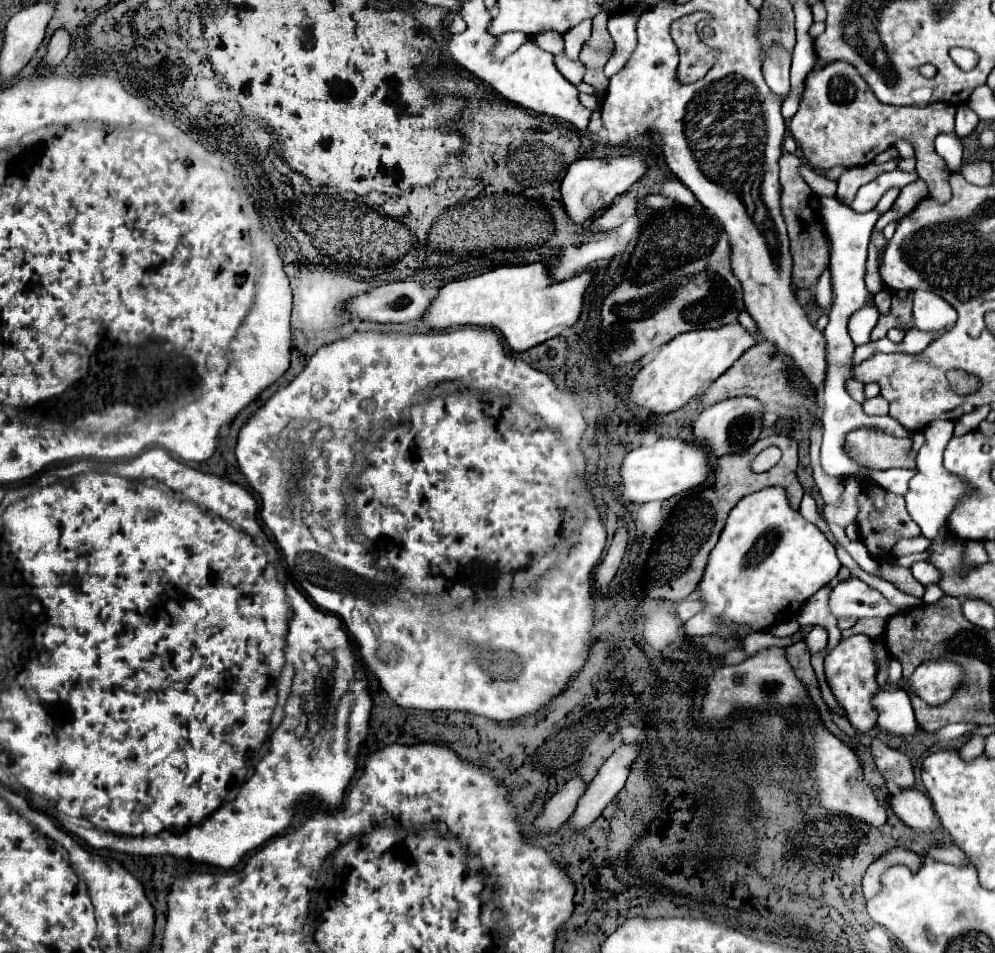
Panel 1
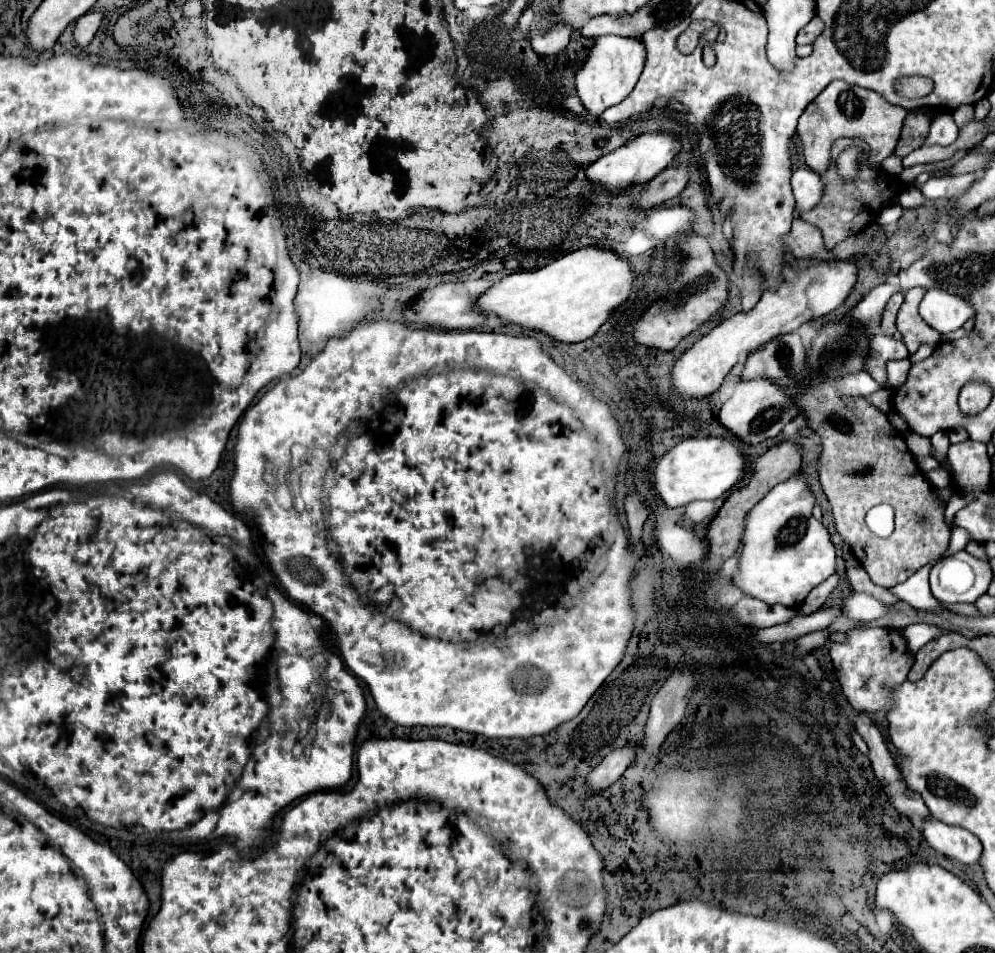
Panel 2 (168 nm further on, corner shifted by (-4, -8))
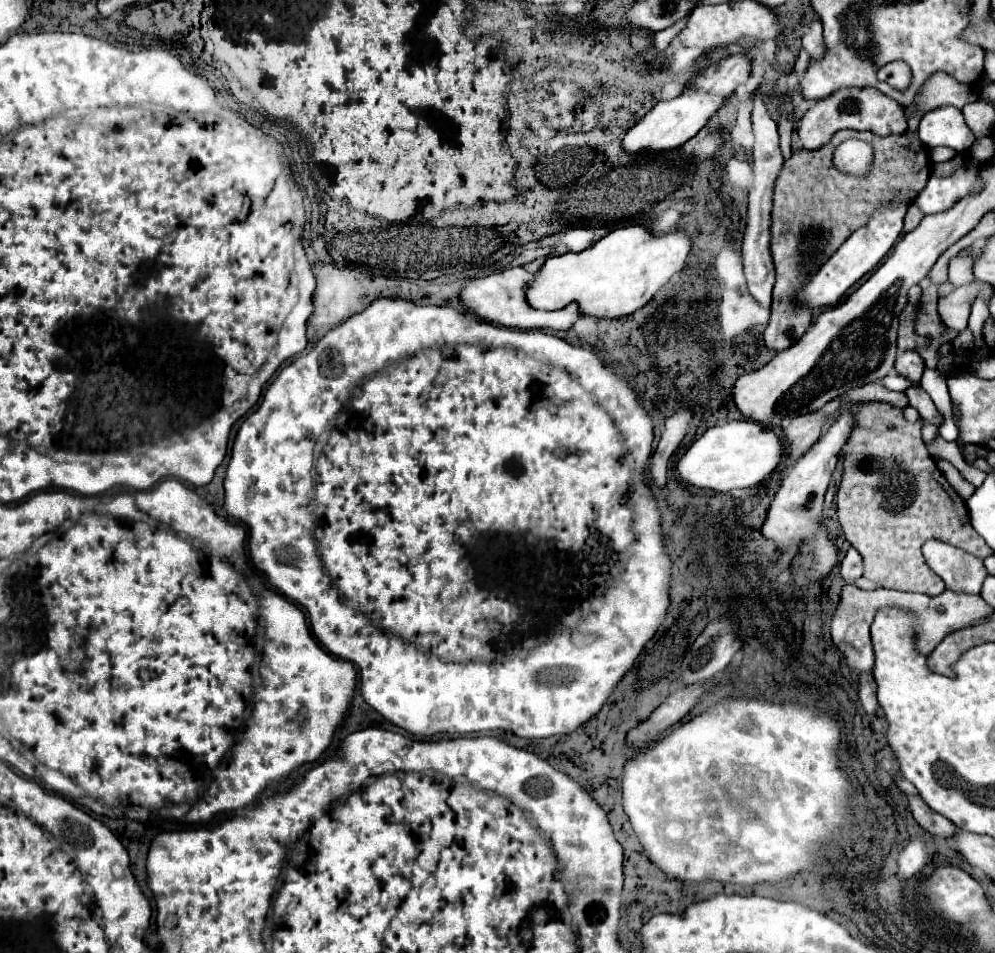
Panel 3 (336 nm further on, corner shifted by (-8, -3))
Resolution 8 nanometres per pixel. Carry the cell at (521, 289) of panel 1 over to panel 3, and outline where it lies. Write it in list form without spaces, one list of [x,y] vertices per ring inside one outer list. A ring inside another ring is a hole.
[[[639,225],[615,229],[585,251],[549,257],[527,289],[527,301],[531,307],[545,311],[557,311],[569,303],[577,303],[583,315],[619,319],[643,307],[677,271],[681,271],[689,249],[691,241],[681,231],[655,237]]]

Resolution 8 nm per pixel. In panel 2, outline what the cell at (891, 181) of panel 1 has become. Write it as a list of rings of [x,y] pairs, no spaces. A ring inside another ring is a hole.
[[[969,172],[963,176],[943,176],[943,178],[935,178],[931,176],[923,186],[917,186],[925,198],[929,200],[949,200],[957,194],[961,194],[963,190],[967,190],[967,186],[971,186],[971,182],[975,182],[975,178],[979,176],[979,172]]]

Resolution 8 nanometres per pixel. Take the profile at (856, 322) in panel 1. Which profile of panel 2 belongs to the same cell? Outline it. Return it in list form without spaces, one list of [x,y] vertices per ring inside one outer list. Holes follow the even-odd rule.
[[[895,278],[895,284],[885,282],[885,284],[877,286],[877,288],[873,288],[873,290],[855,306],[855,310],[851,312],[851,316],[853,316],[855,320],[861,320],[863,324],[867,324],[867,326],[871,326],[871,328],[879,326],[879,322],[881,322],[881,312],[885,310],[887,300],[891,298],[891,294],[900,291],[901,288],[899,284],[897,284],[897,278]]]

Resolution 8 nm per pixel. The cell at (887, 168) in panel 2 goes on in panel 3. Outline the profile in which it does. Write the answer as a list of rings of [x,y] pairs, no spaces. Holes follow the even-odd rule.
[[[935,73],[925,85],[923,91],[919,93],[919,97],[915,99],[915,103],[919,105],[917,115],[913,117],[913,121],[908,121],[908,129],[906,133],[915,132],[918,129],[919,119],[923,113],[937,109],[941,105],[955,105],[955,107],[963,107],[971,101],[975,101],[975,93],[971,91],[971,87],[957,83],[953,77],[945,75],[945,73]]]

